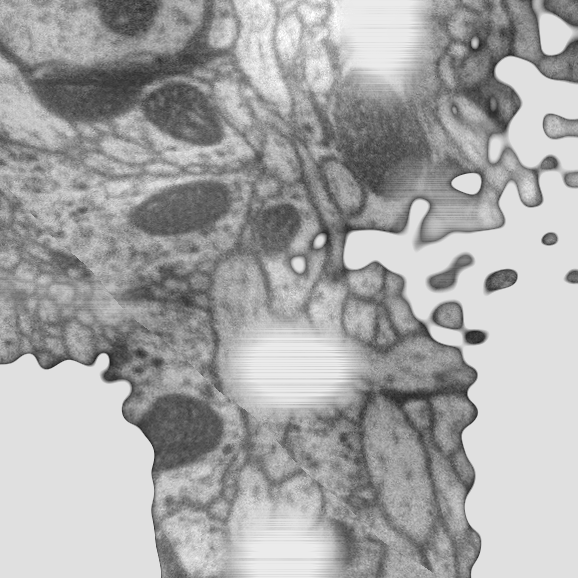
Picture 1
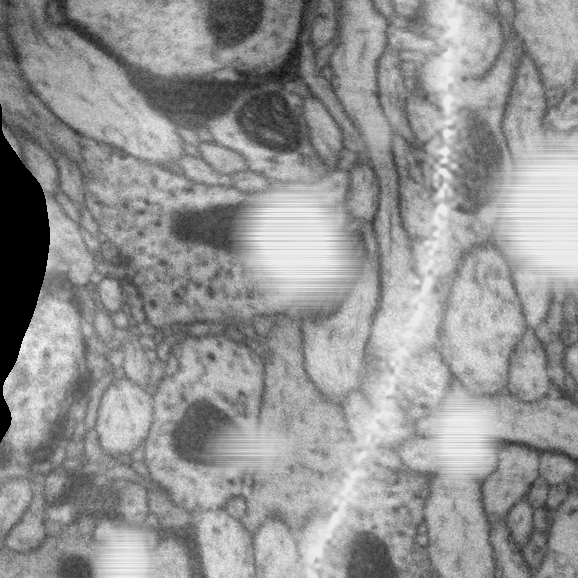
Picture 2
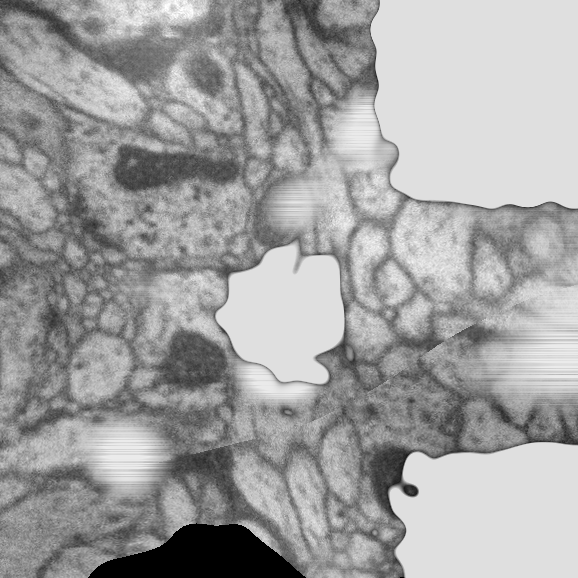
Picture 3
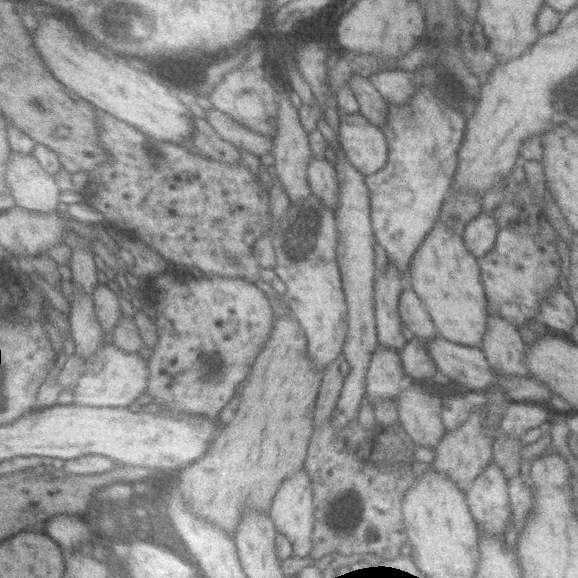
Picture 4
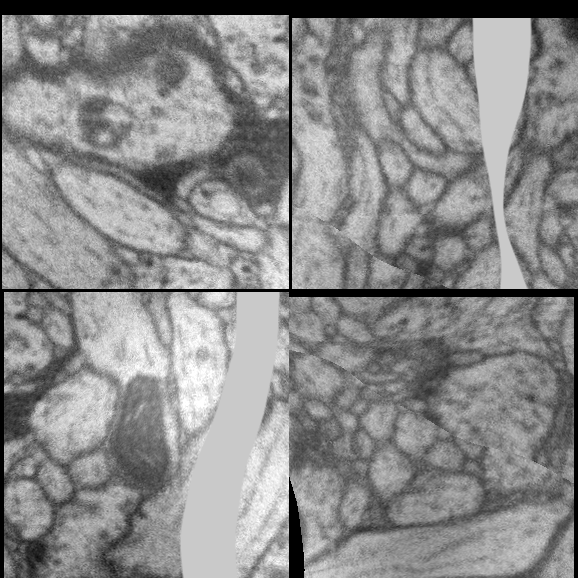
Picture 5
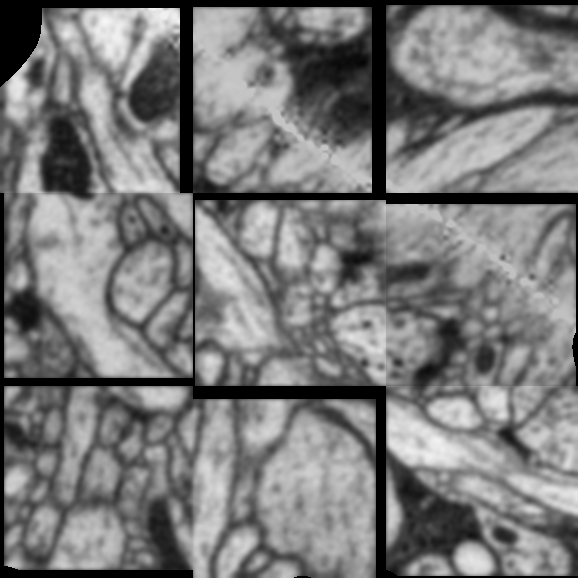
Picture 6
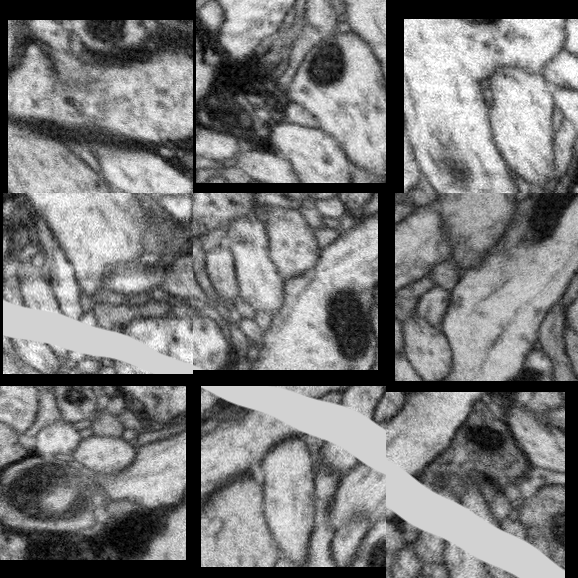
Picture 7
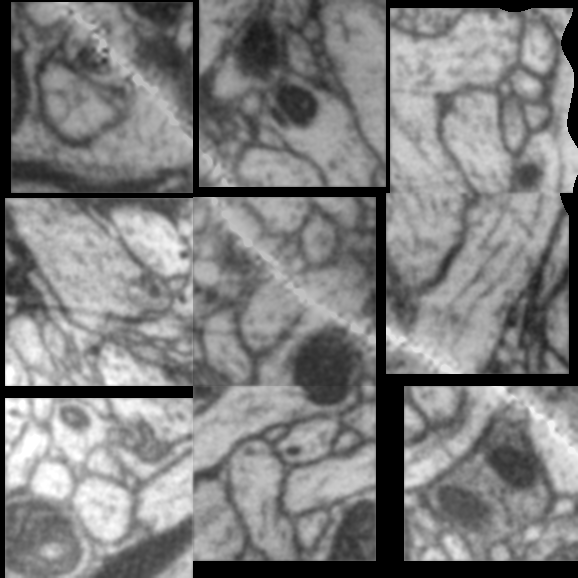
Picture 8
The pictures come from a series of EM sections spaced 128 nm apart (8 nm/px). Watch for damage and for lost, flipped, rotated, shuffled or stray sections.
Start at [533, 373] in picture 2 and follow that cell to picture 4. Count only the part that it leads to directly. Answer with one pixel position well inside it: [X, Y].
[503, 348]

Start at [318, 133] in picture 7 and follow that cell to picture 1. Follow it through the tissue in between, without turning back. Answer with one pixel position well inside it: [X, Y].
[346, 187]

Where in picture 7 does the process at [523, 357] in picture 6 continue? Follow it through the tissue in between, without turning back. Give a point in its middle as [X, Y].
[50, 413]

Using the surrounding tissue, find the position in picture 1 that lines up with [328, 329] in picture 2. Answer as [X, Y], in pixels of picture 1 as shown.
[277, 280]

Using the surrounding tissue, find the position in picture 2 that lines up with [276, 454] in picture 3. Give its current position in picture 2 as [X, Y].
[248, 543]

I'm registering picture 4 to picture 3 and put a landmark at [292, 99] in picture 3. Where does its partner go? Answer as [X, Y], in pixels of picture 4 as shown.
[323, 108]

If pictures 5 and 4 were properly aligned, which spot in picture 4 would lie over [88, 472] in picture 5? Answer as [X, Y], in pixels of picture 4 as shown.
[405, 105]

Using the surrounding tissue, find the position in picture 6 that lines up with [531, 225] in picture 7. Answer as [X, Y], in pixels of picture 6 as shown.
[68, 150]

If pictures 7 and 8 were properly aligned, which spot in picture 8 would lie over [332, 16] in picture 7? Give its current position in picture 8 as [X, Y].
[299, 45]

